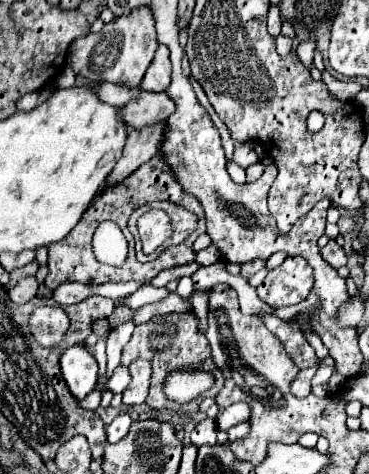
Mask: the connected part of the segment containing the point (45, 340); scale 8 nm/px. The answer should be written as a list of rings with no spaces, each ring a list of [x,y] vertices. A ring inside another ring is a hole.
[[[40,307],[30,317],[30,329],[42,347],[56,347],[66,335],[66,313],[60,307]]]

